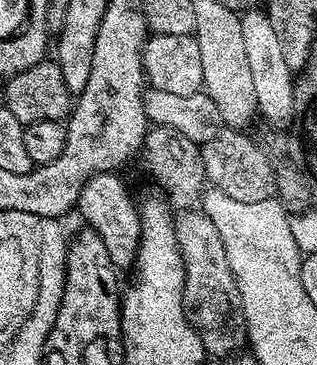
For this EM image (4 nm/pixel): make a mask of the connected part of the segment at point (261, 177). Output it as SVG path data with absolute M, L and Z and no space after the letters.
M221 128L218 135L200 145L200 154L207 184L213 189L226 191L230 199L258 203L262 199L276 197L274 171L271 170L270 162L247 132Z

